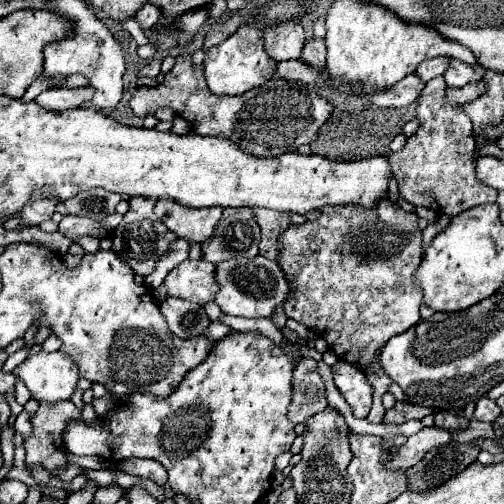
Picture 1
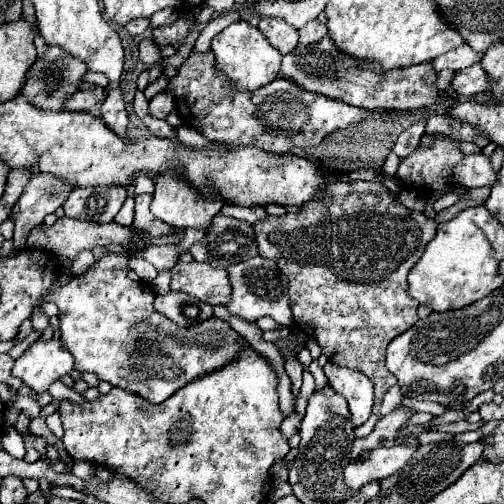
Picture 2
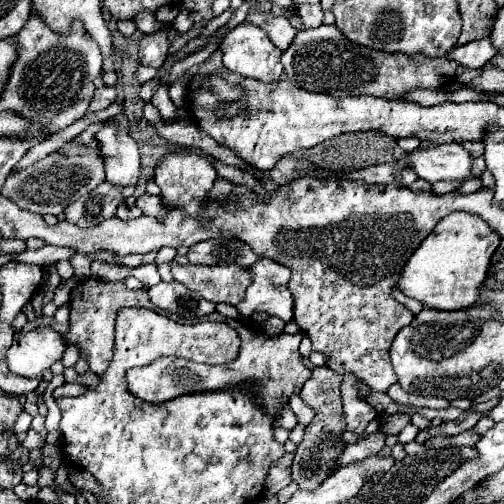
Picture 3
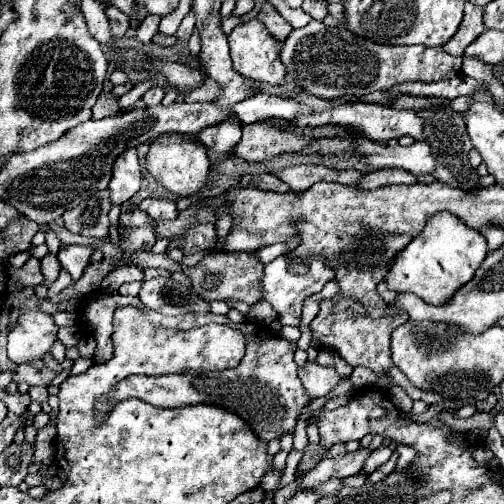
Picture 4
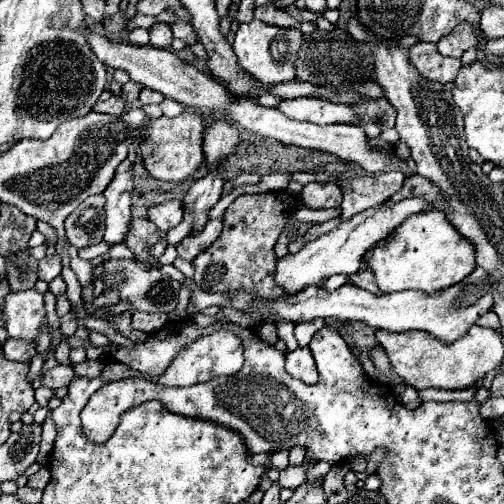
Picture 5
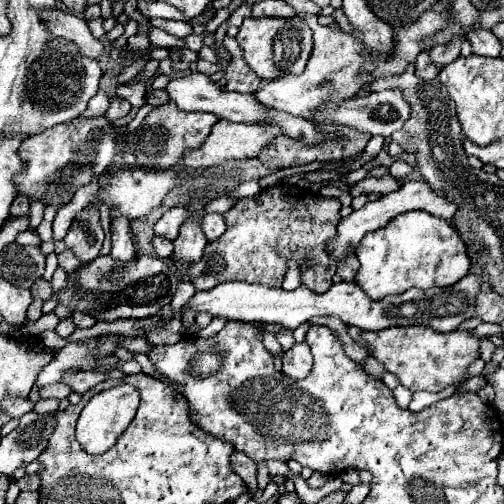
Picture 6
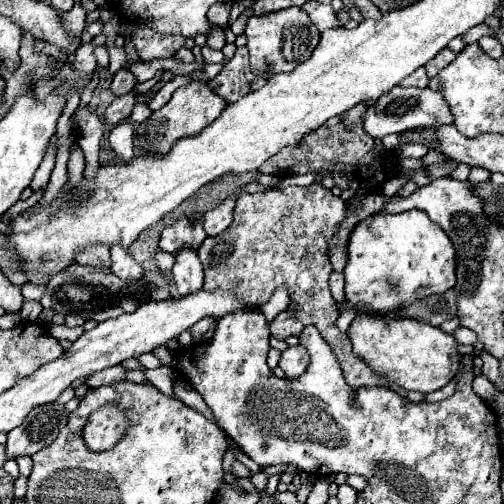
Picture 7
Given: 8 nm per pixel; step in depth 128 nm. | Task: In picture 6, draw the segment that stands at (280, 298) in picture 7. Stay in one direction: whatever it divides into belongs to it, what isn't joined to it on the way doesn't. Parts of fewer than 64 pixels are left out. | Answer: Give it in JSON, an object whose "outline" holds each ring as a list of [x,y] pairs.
{"outline":[[[288,260],[288,270],[284,277],[282,288],[285,290],[295,290],[301,285],[300,270],[294,260]]]}

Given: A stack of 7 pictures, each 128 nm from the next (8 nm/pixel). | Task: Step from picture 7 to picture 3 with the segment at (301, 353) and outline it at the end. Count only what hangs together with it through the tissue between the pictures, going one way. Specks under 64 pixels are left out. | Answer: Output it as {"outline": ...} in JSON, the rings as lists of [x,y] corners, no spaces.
{"outline":[[[322,366],[312,370],[312,376],[306,380],[306,384],[300,390],[300,398],[304,400],[304,404],[316,412],[312,422],[304,430],[304,440],[300,442],[294,454],[292,480],[298,484],[300,490],[310,490],[310,492],[316,490],[338,468],[338,458],[346,448],[346,442],[342,438],[346,432],[346,422],[340,400],[340,382],[342,382],[342,374],[336,374],[330,368]]]}

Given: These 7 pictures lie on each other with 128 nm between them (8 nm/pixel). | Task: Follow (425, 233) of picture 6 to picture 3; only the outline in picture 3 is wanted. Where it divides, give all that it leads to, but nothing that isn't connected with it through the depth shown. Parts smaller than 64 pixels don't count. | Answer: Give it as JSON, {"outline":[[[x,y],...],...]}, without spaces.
{"outline":[[[454,212],[442,218],[432,234],[410,256],[398,282],[398,290],[422,302],[426,308],[460,310],[480,300],[480,288],[488,276],[492,252],[496,252],[500,236],[480,216]]]}

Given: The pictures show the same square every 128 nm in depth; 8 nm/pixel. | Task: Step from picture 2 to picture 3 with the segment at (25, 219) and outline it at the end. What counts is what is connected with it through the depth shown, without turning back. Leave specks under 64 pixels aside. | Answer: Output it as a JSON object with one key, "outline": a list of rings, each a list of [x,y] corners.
{"outline":[[[92,124],[88,126],[80,136],[76,136],[72,142],[64,144],[64,150],[70,156],[60,154],[60,150],[48,154],[44,160],[36,162],[34,166],[20,170],[20,172],[12,172],[4,184],[4,196],[14,200],[20,208],[30,210],[34,214],[54,214],[58,216],[68,204],[72,204],[72,200],[76,200],[76,196],[82,196],[84,192],[90,192],[92,188],[96,188],[96,184],[100,184],[104,180],[104,160],[100,156],[96,156],[96,152],[88,152],[88,148],[78,146],[78,144],[90,144],[94,148],[98,148],[98,140],[96,140],[96,128],[100,124]]]}

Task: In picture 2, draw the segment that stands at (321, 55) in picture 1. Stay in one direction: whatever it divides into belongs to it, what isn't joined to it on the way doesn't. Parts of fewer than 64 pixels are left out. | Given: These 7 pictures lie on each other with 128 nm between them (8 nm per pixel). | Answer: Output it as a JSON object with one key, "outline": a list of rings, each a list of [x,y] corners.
{"outline":[[[308,22],[304,28],[300,28],[300,42],[304,42],[304,44],[314,44],[314,42],[320,42],[326,34],[328,34],[328,30],[326,30],[324,24]]]}

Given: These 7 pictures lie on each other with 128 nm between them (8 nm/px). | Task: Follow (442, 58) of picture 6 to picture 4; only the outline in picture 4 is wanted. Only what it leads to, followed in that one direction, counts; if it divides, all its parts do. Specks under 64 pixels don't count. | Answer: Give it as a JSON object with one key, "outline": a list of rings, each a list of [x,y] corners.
{"outline":[[[466,2],[464,20],[462,20],[456,36],[454,36],[448,44],[444,44],[444,50],[446,50],[448,54],[458,54],[458,56],[462,56],[464,48],[466,48],[472,40],[476,40],[484,30],[486,30],[486,26],[484,26],[484,8],[482,8],[482,6],[476,6],[476,4],[472,4],[472,2]]]}

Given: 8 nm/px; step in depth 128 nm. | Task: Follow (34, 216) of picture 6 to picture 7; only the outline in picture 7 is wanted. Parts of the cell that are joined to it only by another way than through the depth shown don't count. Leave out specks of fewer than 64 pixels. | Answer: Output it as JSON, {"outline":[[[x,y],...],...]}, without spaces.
{"outline":[[[48,148],[48,150],[46,150],[46,156],[44,156],[44,160],[42,160],[40,168],[36,170],[34,180],[32,180],[32,184],[30,184],[32,192],[38,192],[38,190],[42,190],[42,188],[48,184],[50,172],[52,172],[52,168],[54,168],[54,158],[56,158],[56,152],[54,152],[52,148]]]}

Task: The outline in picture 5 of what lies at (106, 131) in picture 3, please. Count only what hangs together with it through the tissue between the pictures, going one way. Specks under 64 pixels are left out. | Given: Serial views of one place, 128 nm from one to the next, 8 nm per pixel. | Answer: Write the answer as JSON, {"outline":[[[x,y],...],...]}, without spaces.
{"outline":[[[124,160],[116,174],[114,180],[108,184],[104,190],[106,196],[106,232],[104,232],[104,242],[108,244],[118,244],[124,240],[128,228],[130,228],[130,200],[132,200],[132,190],[134,190],[134,162]]]}

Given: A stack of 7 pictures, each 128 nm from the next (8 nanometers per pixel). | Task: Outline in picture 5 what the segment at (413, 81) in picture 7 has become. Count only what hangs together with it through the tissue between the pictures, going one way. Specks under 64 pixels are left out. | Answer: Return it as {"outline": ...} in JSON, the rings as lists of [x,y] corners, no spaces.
{"outline":[[[418,42],[418,44],[410,46],[408,56],[420,76],[424,76],[426,80],[442,82],[442,84],[452,82],[456,78],[458,70],[462,68],[460,60],[442,56],[438,52],[436,44],[432,44],[432,42]]]}

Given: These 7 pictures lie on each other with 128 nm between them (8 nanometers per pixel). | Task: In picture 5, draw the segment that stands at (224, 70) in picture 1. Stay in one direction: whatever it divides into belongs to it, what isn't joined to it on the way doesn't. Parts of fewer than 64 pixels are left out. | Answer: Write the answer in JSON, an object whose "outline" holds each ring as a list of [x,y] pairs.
{"outline":[[[252,20],[248,24],[238,26],[232,48],[234,54],[238,56],[238,64],[262,84],[290,82],[294,80],[294,62],[296,62],[296,52],[300,50],[300,30],[268,26],[260,20]]]}

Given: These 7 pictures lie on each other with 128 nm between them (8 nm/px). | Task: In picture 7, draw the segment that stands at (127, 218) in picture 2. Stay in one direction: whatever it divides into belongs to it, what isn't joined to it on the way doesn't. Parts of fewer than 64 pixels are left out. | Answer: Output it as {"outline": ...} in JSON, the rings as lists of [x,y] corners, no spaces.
{"outline":[[[158,250],[158,252],[156,252],[156,268],[158,268],[158,270],[170,272],[172,264],[174,264],[174,254],[164,252],[164,250]]]}

